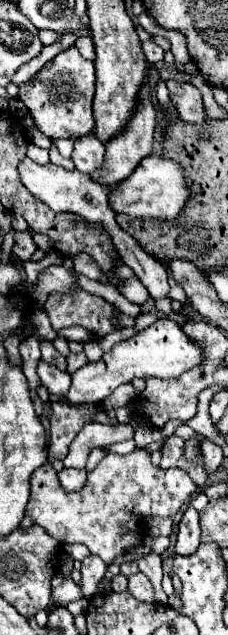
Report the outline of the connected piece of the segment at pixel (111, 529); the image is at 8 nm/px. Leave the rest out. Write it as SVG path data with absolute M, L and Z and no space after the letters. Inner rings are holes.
M137 449L129 455L107 453L101 463L87 475L81 491L69 493L61 487L57 473L49 463L41 465L31 475L31 497L25 515L43 527L53 539L65 543L83 543L89 551L101 557L107 565L131 549L141 537L141 519L147 517L173 517L183 505L189 503L199 487L189 479L183 469L161 471L151 463L147 451Z

